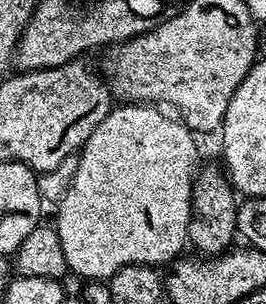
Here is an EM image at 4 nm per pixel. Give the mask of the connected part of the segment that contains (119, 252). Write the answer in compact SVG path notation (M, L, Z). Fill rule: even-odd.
M121 104L118 107L118 110L117 107L110 109L108 116L99 124L99 128L95 128L95 132L91 132L91 136L81 147L75 176L71 180L67 192L55 206L55 210L57 210L55 229L59 236L59 244L63 244L63 256L67 256L69 270L82 280L107 280L112 274L119 272L119 268L127 268L128 266L157 268L160 267L160 262L172 263L184 251L181 249L186 249L189 222L193 219L193 187L199 169L196 142L198 139L195 137L194 131L190 130L180 117L153 104Z

